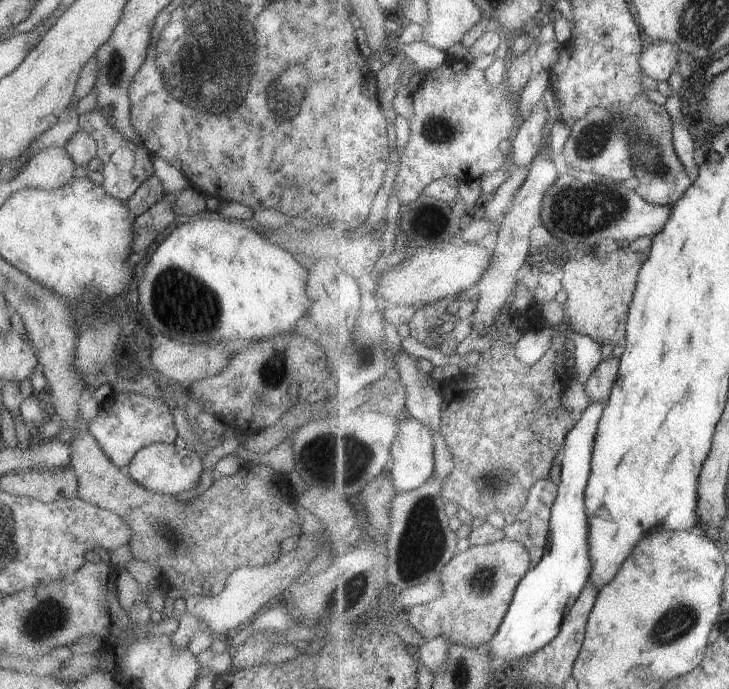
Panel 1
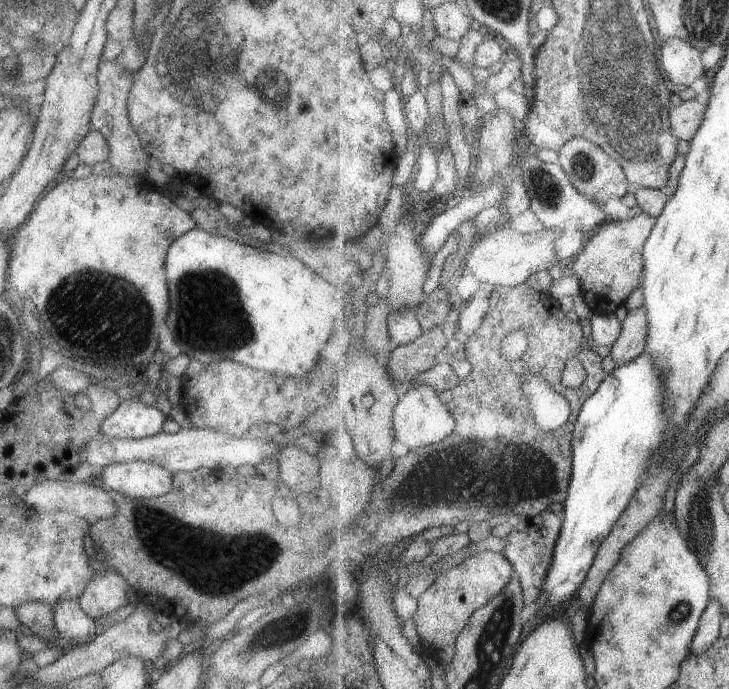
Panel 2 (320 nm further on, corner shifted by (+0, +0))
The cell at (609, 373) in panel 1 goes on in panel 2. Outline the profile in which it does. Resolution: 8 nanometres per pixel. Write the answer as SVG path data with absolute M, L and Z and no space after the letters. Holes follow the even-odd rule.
M644 304L627 312L622 321L621 336L606 350L616 366L624 365L646 352L649 326L647 313Z

